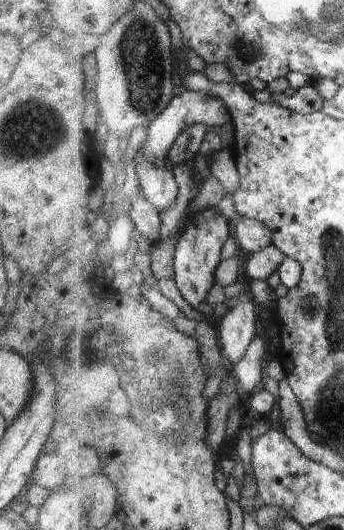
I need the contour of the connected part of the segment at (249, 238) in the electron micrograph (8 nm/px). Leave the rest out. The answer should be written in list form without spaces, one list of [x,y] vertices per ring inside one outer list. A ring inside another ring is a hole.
[[[244,217],[234,228],[238,243],[250,253],[257,253],[274,243],[273,231],[261,221]]]

